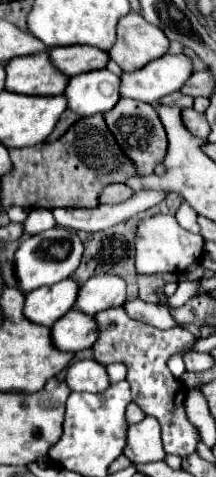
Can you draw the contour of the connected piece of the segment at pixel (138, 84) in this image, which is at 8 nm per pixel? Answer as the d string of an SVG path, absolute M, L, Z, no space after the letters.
M168 53L160 59L150 61L140 71L122 73L120 95L144 103L156 103L164 95L180 91L190 75L192 75L192 59L184 53L180 55Z

